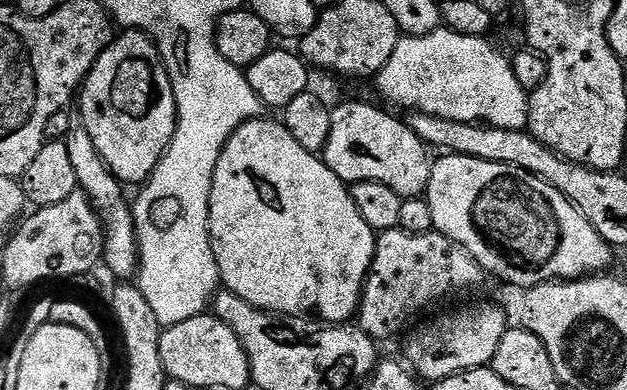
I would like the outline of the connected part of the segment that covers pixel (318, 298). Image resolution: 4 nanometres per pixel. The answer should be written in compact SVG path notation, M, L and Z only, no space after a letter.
M254 119L243 123L229 137L229 142L219 155L219 163L213 172L213 186L209 196L209 234L215 251L215 263L221 272L221 285L239 299L247 302L252 309L262 309L268 313L282 313L284 317L308 319L314 313L322 317L322 322L329 325L343 325L352 322L358 316L361 307L361 291L365 287L365 279L369 276L369 268L373 266L373 256L377 246L378 234L367 227L363 215L359 215L359 207L355 207L355 199L350 186L325 166L324 160L316 153L303 151L299 143L295 143L291 131L280 121Z

